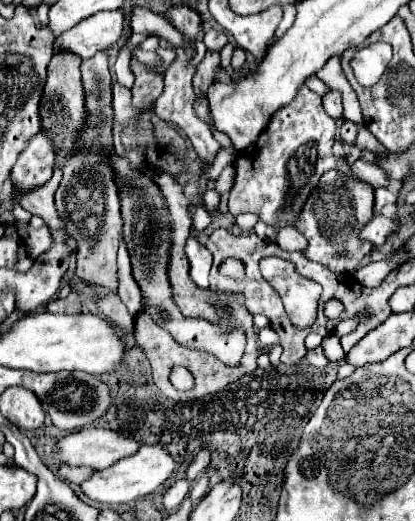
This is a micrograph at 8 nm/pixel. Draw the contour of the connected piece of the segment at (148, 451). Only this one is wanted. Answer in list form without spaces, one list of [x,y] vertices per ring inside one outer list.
[[[141,446],[141,450],[131,458],[121,458],[115,466],[95,472],[87,482],[81,484],[81,490],[91,500],[105,504],[137,502],[139,498],[153,494],[167,478],[171,478],[171,474],[175,472],[175,464],[177,462],[173,460],[173,456],[167,452],[165,446]]]

